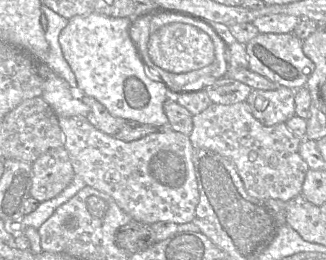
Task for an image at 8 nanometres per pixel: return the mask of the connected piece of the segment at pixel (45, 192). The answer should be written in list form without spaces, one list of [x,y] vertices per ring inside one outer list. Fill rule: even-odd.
[[[65,147],[49,149],[32,163],[30,196],[39,203],[51,200],[71,184],[74,176]]]

